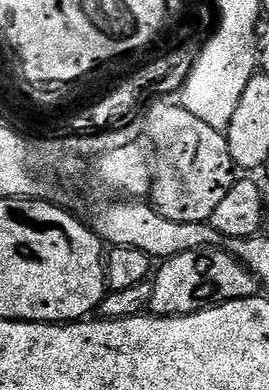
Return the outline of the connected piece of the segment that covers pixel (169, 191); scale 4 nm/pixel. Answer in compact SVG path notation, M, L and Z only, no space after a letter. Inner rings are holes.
M180 105L165 107L162 111L155 112L153 120L149 123L149 135L161 154L161 171L159 167L159 177L154 178L151 192L152 206L156 207L163 217L167 217L167 221L208 223L211 213L215 213L219 201L227 197L235 181L235 164L231 157L228 138L222 132L211 129L211 125L199 121L199 117L187 113Z

